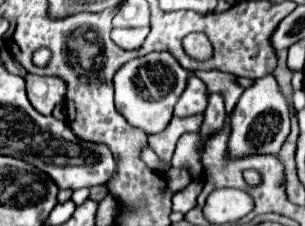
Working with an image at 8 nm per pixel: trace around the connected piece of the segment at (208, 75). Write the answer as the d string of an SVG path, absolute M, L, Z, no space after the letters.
M197 70L195 72L197 76L201 76L201 80L207 82L207 88L209 92L217 92L222 94L225 101L225 111L227 116L231 114L233 108L235 108L239 97L244 92L245 88L241 87L237 82L237 76L221 72L219 70Z

